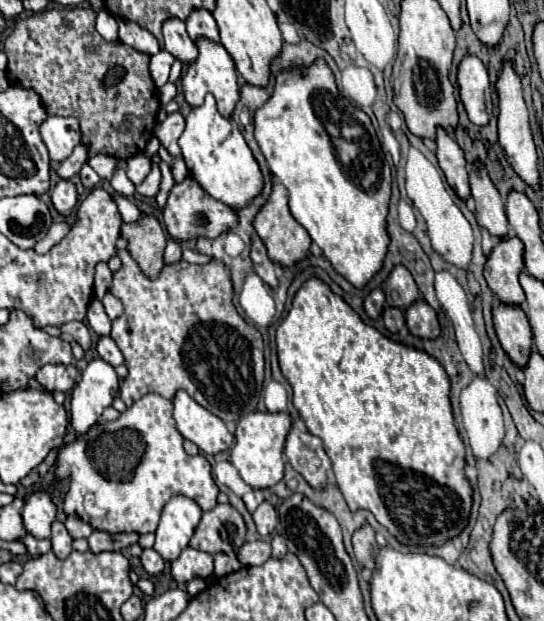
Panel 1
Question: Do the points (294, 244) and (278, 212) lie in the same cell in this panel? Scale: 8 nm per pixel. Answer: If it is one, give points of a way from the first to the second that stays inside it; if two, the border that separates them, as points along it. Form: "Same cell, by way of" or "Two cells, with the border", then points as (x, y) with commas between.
Same cell, by way of (279, 230)

